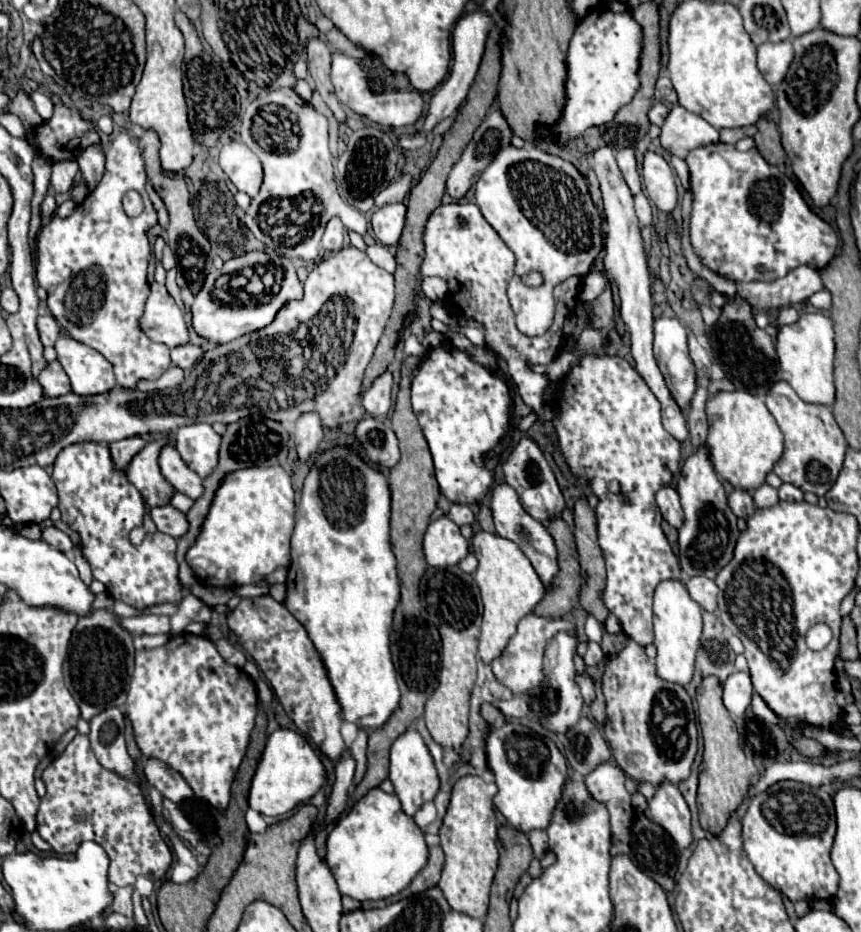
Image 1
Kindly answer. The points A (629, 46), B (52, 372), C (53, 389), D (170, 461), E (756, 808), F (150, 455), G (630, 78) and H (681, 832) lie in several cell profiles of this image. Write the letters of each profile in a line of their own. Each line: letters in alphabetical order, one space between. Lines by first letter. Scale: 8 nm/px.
A G
B C
D
E
F
H

